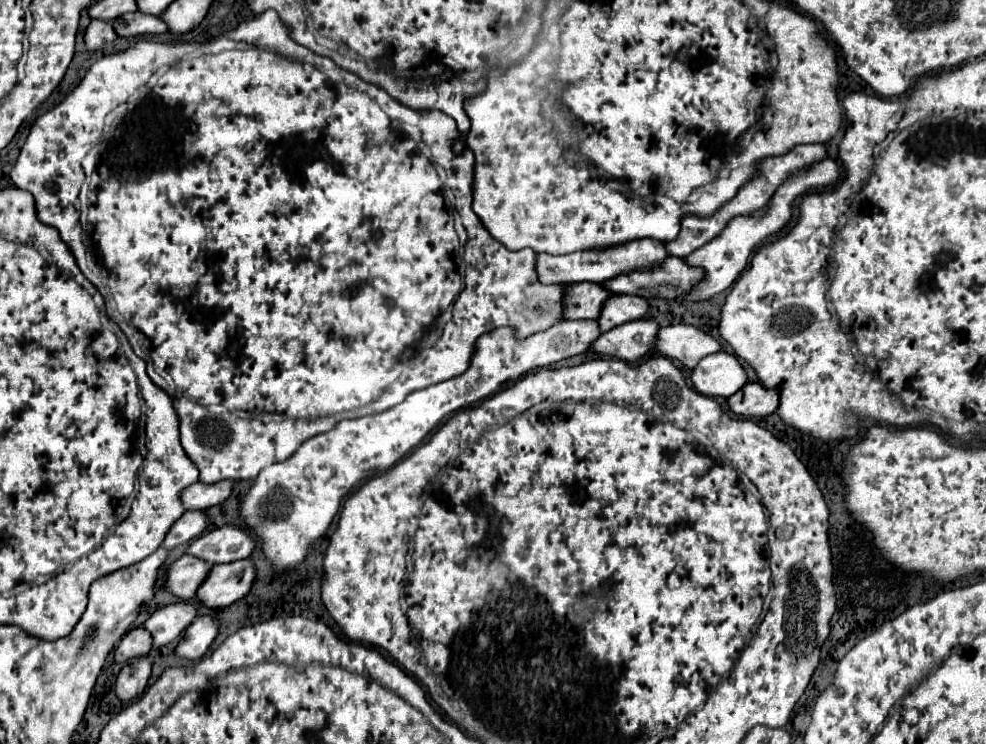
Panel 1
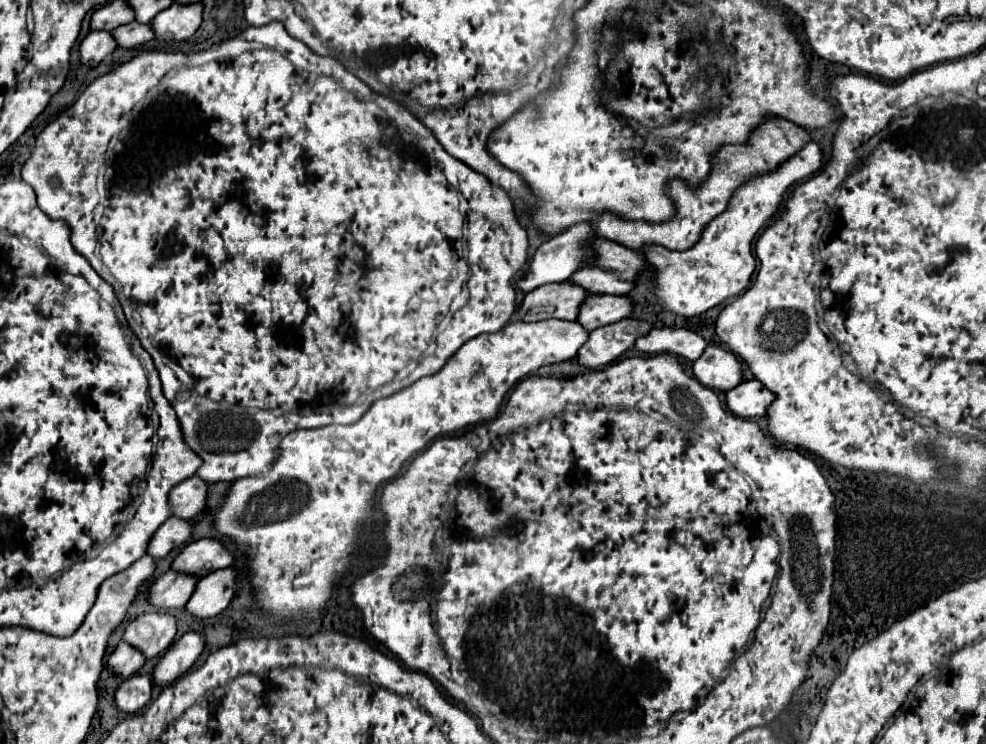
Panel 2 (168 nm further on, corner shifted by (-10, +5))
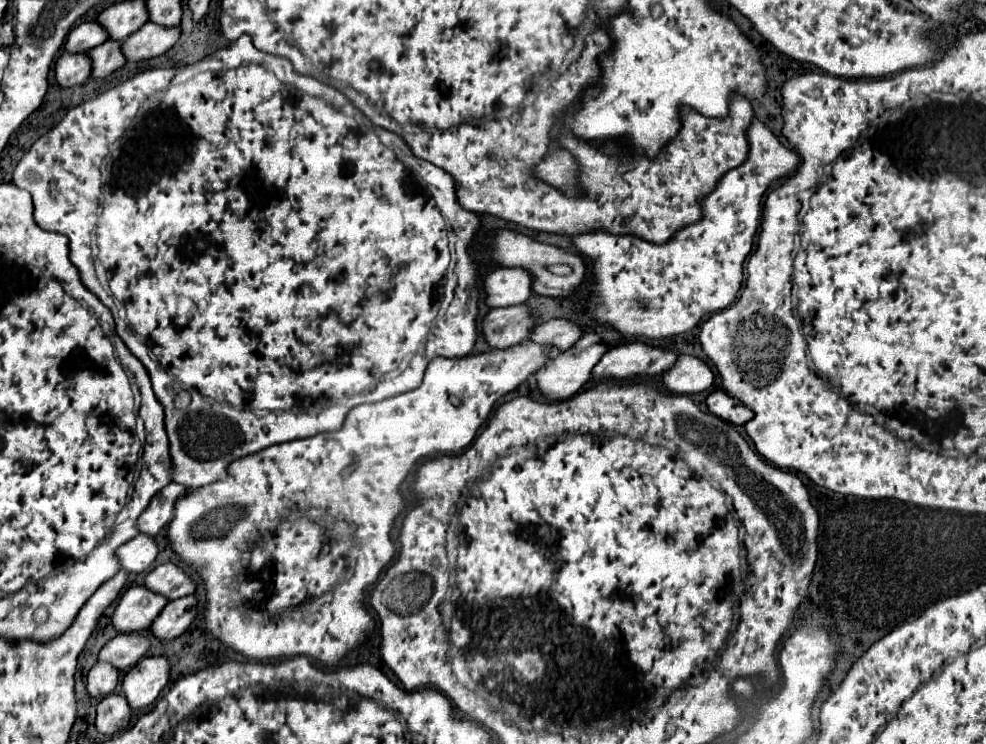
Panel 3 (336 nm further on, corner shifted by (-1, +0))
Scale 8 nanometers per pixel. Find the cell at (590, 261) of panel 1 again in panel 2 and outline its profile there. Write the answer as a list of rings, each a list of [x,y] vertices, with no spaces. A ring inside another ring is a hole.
[[[575,224],[563,234],[543,242],[529,262],[527,274],[517,282],[523,292],[531,292],[549,282],[565,282],[569,274],[581,266],[581,246],[585,238],[593,238],[593,228],[589,224]]]

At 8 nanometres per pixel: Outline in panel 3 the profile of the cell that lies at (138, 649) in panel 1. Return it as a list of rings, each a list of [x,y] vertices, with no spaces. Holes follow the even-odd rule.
[[[96,663],[88,673],[86,691],[90,697],[106,697],[116,691],[118,685],[118,669],[114,669],[110,663]]]

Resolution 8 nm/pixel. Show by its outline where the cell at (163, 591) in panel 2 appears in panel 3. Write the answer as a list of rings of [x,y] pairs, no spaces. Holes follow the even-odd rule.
[[[132,585],[120,597],[110,621],[118,633],[140,633],[158,617],[168,601],[142,585]]]

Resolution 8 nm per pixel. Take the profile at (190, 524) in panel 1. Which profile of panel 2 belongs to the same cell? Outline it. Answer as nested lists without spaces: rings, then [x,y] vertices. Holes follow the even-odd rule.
[[[171,516],[153,534],[153,538],[149,542],[149,548],[147,548],[147,554],[153,556],[153,558],[157,558],[157,560],[159,558],[165,558],[173,548],[185,544],[191,538],[191,530],[193,530],[193,524],[189,520]]]

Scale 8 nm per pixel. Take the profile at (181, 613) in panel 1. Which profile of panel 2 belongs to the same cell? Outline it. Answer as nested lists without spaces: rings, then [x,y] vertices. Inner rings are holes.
[[[155,612],[137,616],[127,624],[123,640],[139,648],[147,658],[163,654],[177,636],[177,618],[173,614]]]

